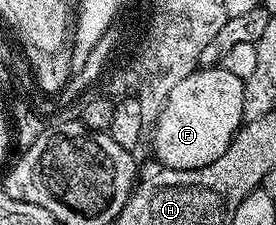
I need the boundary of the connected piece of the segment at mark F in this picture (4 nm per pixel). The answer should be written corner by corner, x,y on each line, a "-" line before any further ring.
221,65
203,66
201,69
192,72
172,93
168,93
168,101
160,113
158,120
152,124
154,131
154,155
159,160
161,166
172,169
196,169
216,161
226,152
228,145
238,133
238,128
242,126
244,102
243,80
228,73

